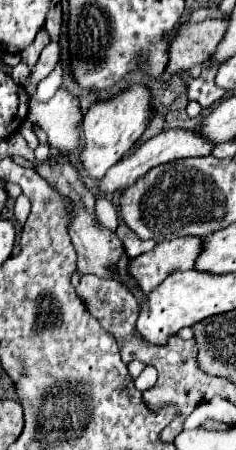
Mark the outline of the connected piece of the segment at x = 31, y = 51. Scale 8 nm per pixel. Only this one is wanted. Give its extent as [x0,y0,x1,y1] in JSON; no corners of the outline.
[19,29,49,69]

